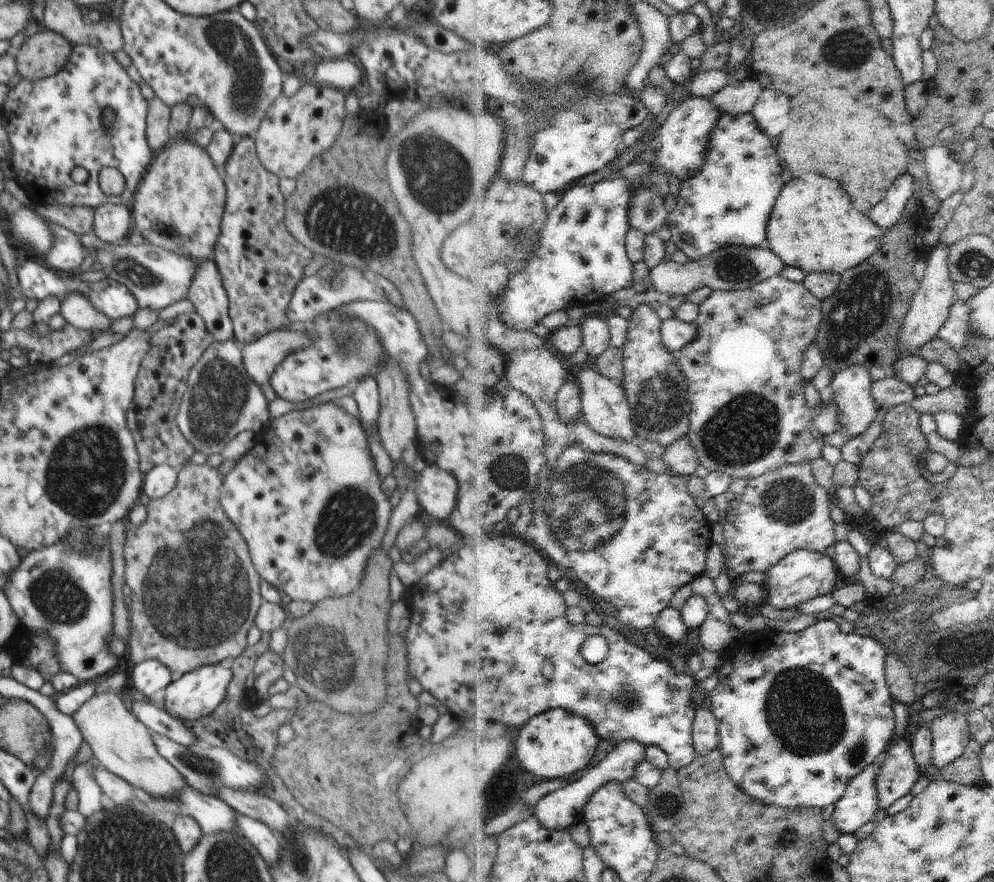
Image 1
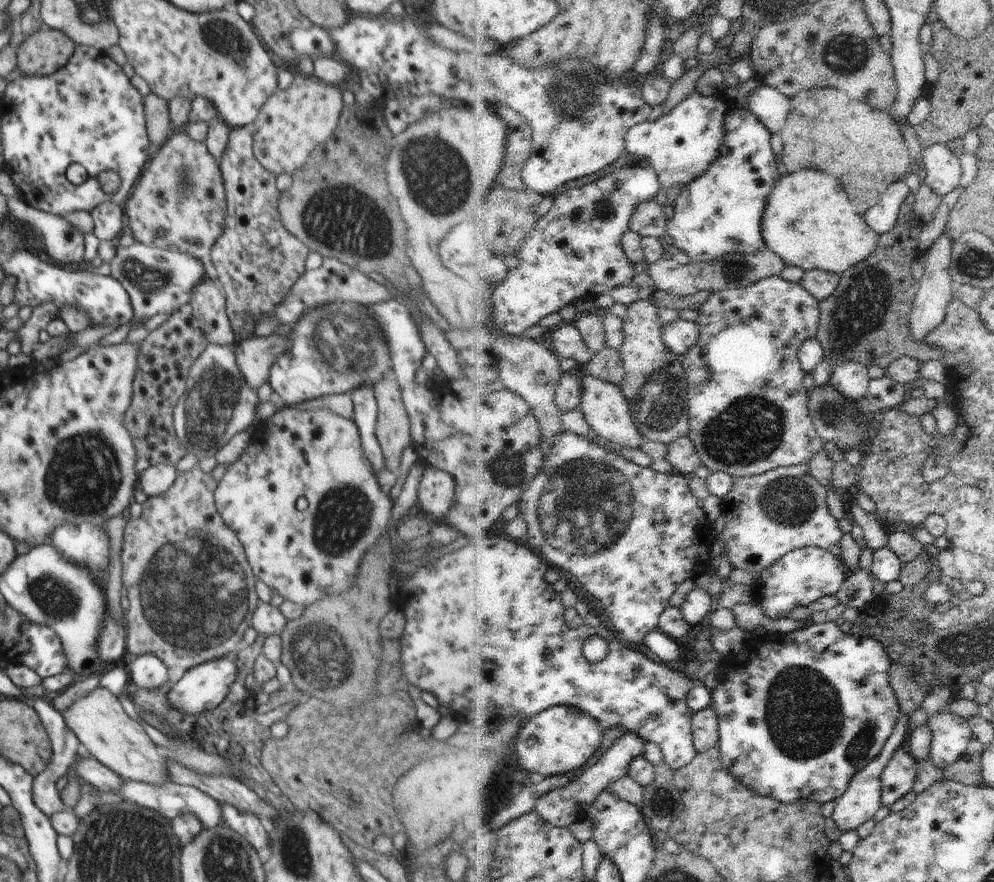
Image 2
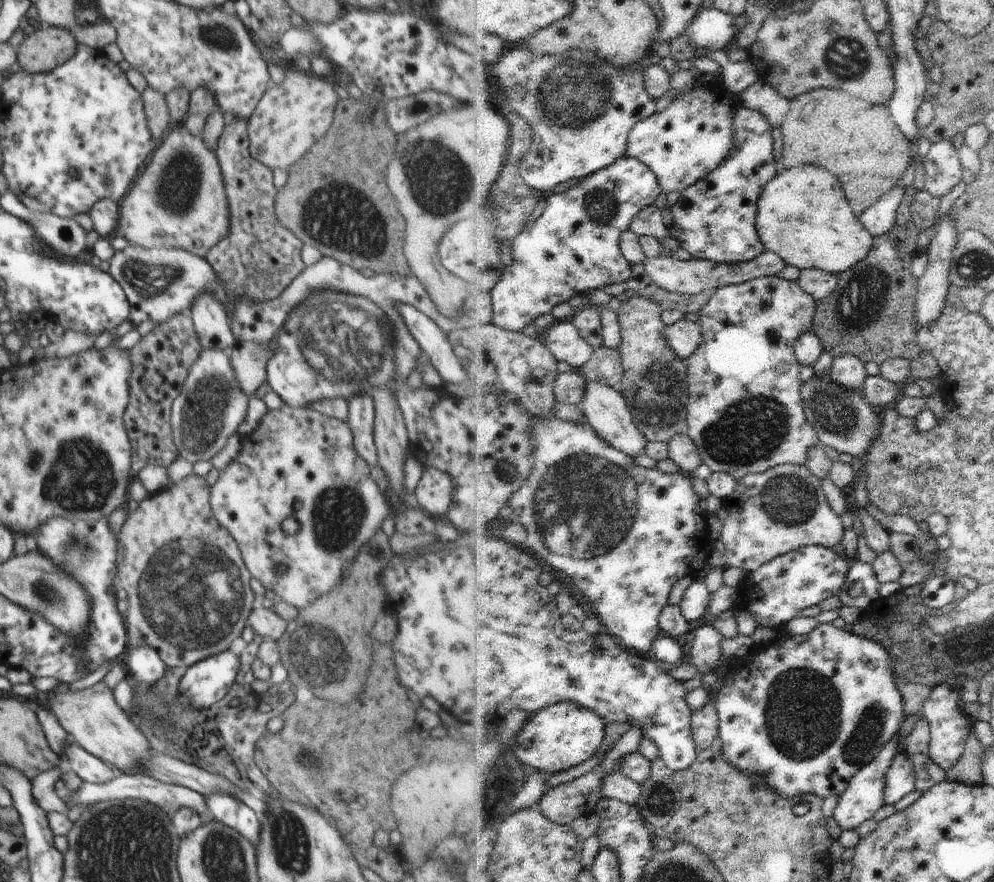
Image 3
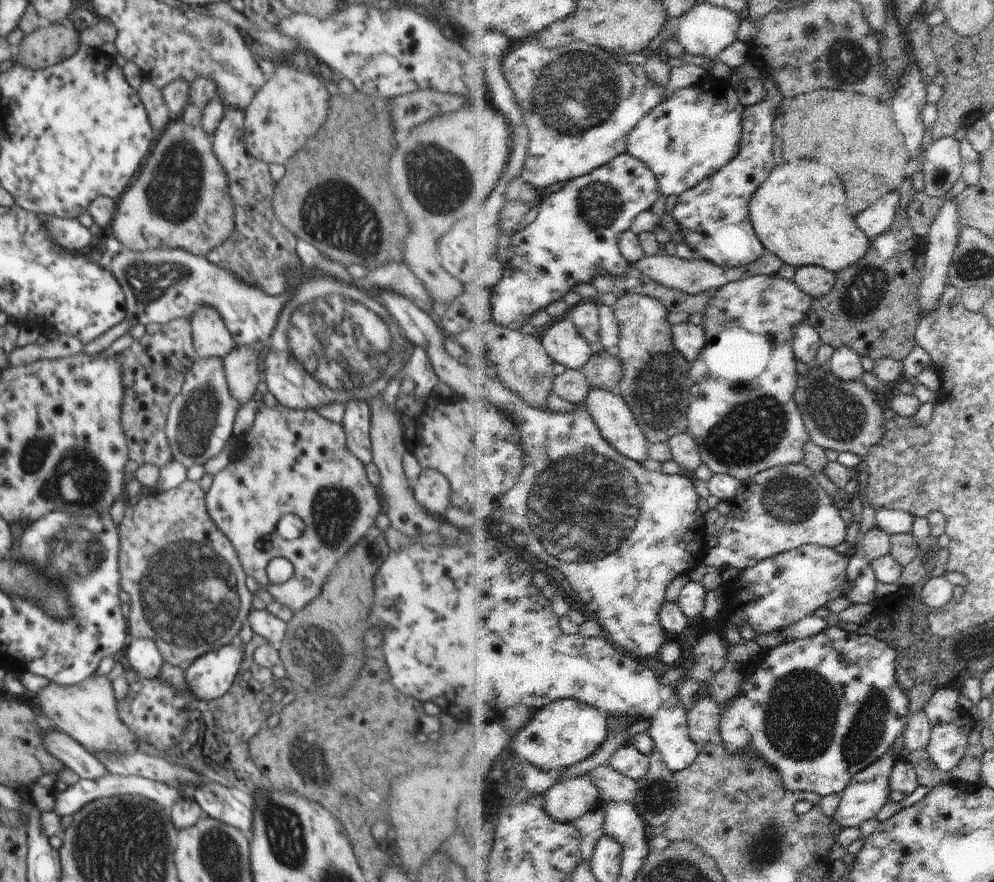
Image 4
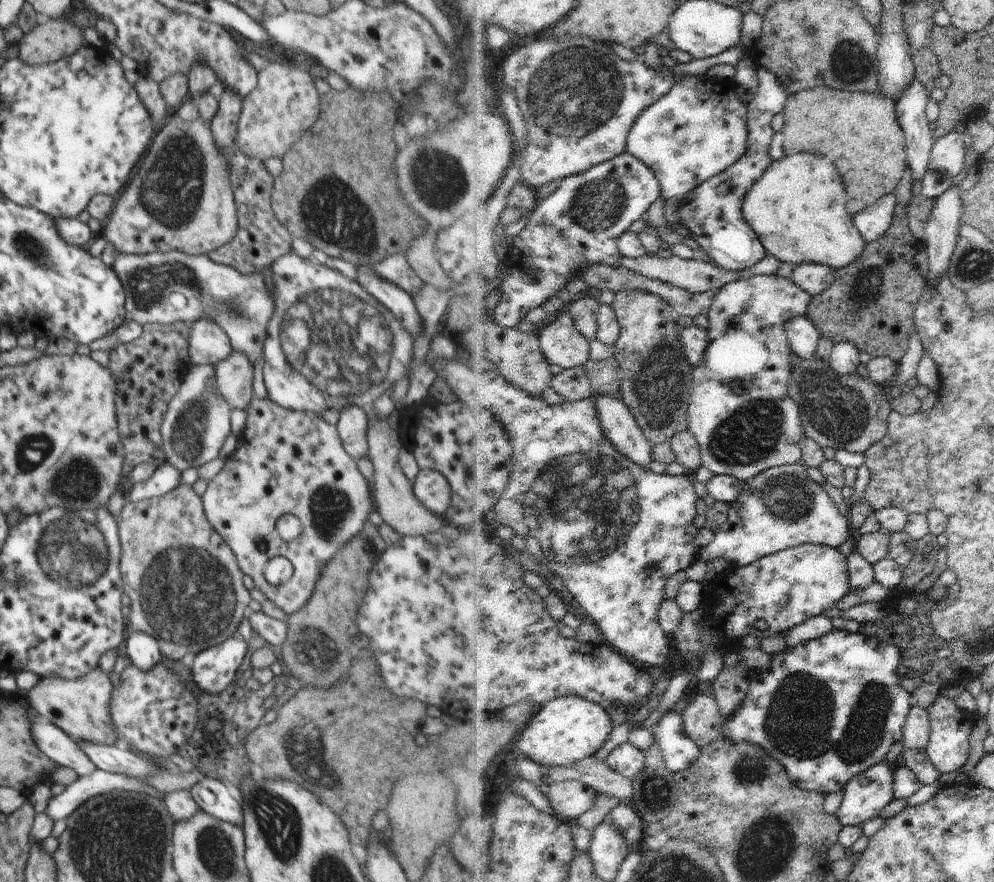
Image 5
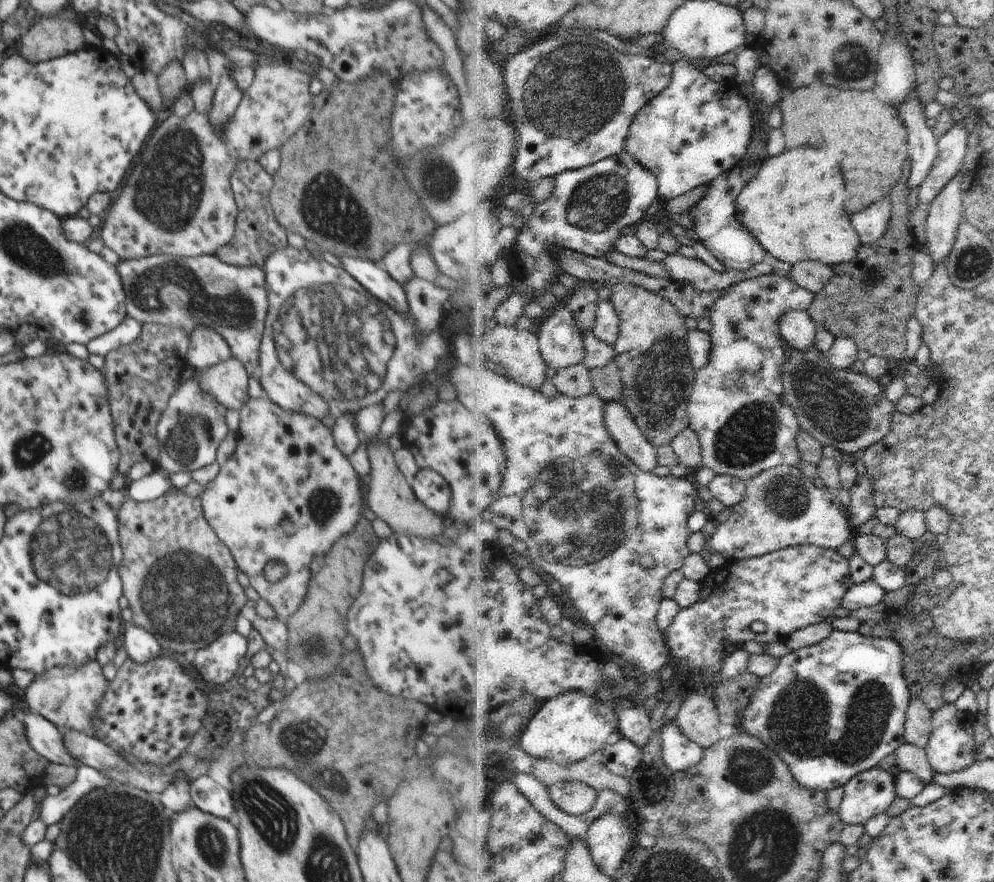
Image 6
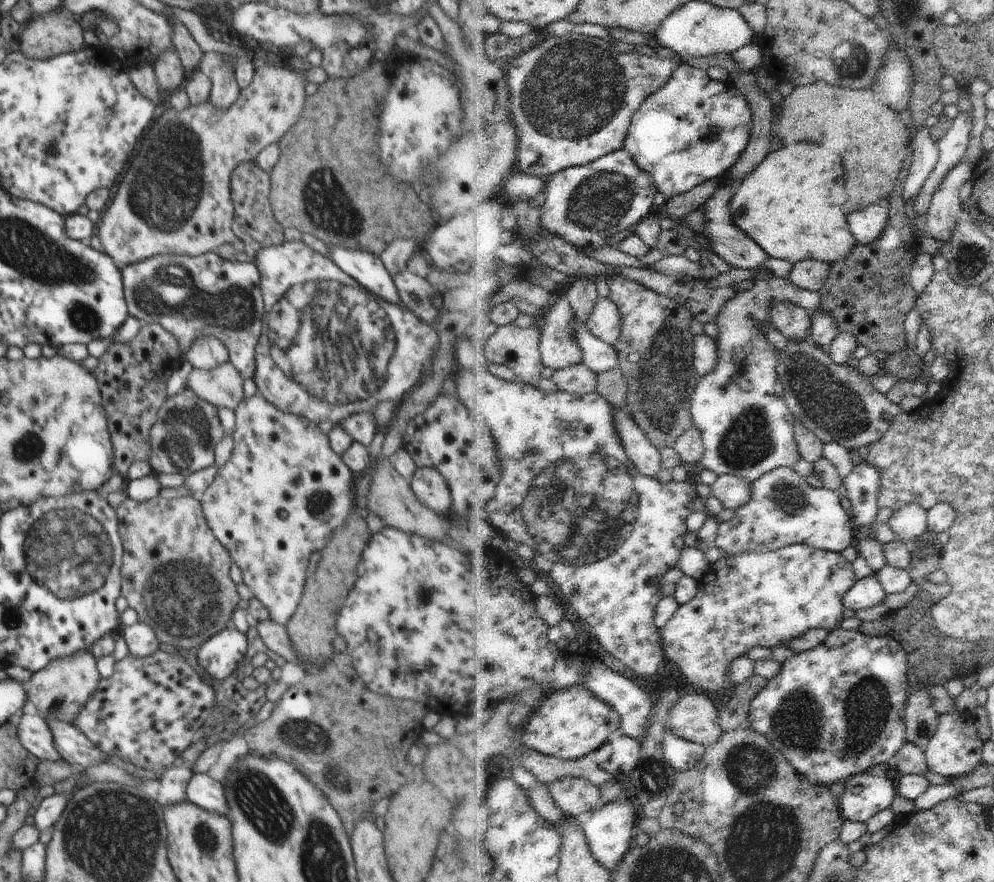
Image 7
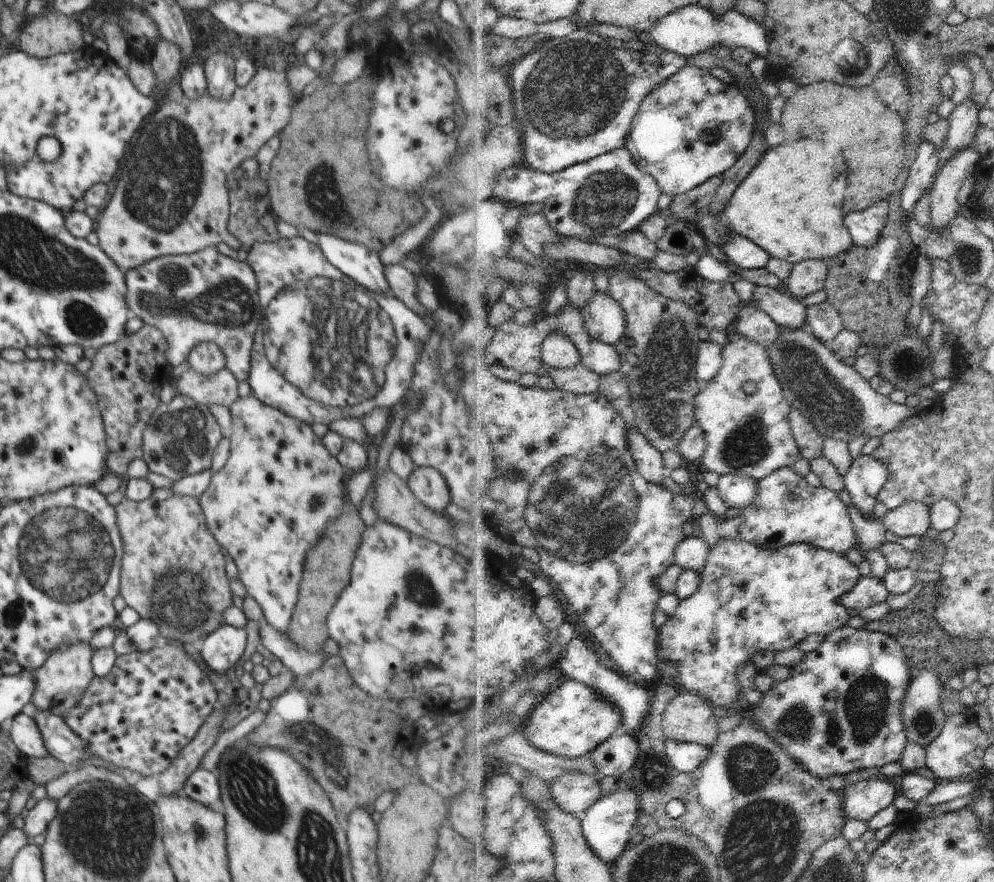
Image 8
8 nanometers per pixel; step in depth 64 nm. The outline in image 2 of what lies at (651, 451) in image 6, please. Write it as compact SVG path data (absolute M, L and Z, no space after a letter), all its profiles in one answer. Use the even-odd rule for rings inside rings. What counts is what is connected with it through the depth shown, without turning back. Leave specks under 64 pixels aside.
M582 373L582 376L584 379L584 398L581 407L596 433L608 440L612 440L612 442L618 442L622 446L642 449L646 437L634 422L632 409L622 386L608 382L608 380L602 380L602 378L594 376L594 374Z

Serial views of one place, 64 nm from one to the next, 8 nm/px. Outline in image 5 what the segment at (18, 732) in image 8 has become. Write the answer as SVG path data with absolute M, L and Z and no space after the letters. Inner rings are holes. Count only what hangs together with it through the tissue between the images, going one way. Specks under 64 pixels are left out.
M36 715L32 716L30 722L36 746L50 760L54 760L60 767L71 768L78 776L88 776L98 770L98 766L82 752L78 741L69 737L61 728Z

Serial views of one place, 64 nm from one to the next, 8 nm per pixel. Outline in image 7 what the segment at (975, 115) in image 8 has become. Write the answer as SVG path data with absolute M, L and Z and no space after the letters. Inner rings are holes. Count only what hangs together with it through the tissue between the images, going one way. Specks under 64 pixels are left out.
M959 112L958 116L952 120L952 127L946 132L945 137L938 142L939 163L915 201L916 215L925 216L928 213L934 192L948 175L948 172L957 166L966 154L973 127L973 118L964 112Z

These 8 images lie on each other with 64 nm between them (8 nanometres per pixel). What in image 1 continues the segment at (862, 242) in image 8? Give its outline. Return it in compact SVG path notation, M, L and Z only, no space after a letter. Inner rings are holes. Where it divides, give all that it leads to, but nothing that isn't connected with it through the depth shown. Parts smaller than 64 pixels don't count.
M909 172L902 174L894 182L886 198L869 212L872 220L876 224L880 224L886 231L894 228L904 218L904 212L906 212L910 199L917 195L917 193L914 193L917 188L914 184L915 181L916 179Z

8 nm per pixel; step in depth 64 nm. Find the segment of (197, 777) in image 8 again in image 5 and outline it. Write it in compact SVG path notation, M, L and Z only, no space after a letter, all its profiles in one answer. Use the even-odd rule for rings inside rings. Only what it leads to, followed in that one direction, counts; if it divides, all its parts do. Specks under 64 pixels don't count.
M206 777L189 790L199 808L218 820L244 826L244 814L240 805L219 780Z

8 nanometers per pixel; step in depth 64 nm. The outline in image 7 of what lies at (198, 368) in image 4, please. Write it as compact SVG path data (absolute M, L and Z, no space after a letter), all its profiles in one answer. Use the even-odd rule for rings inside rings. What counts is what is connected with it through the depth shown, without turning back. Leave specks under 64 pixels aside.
M188 388L165 401L159 409L156 421L150 428L151 470L158 474L180 474L188 477L194 472L214 464L214 448L225 436L219 422L217 408L197 399Z

